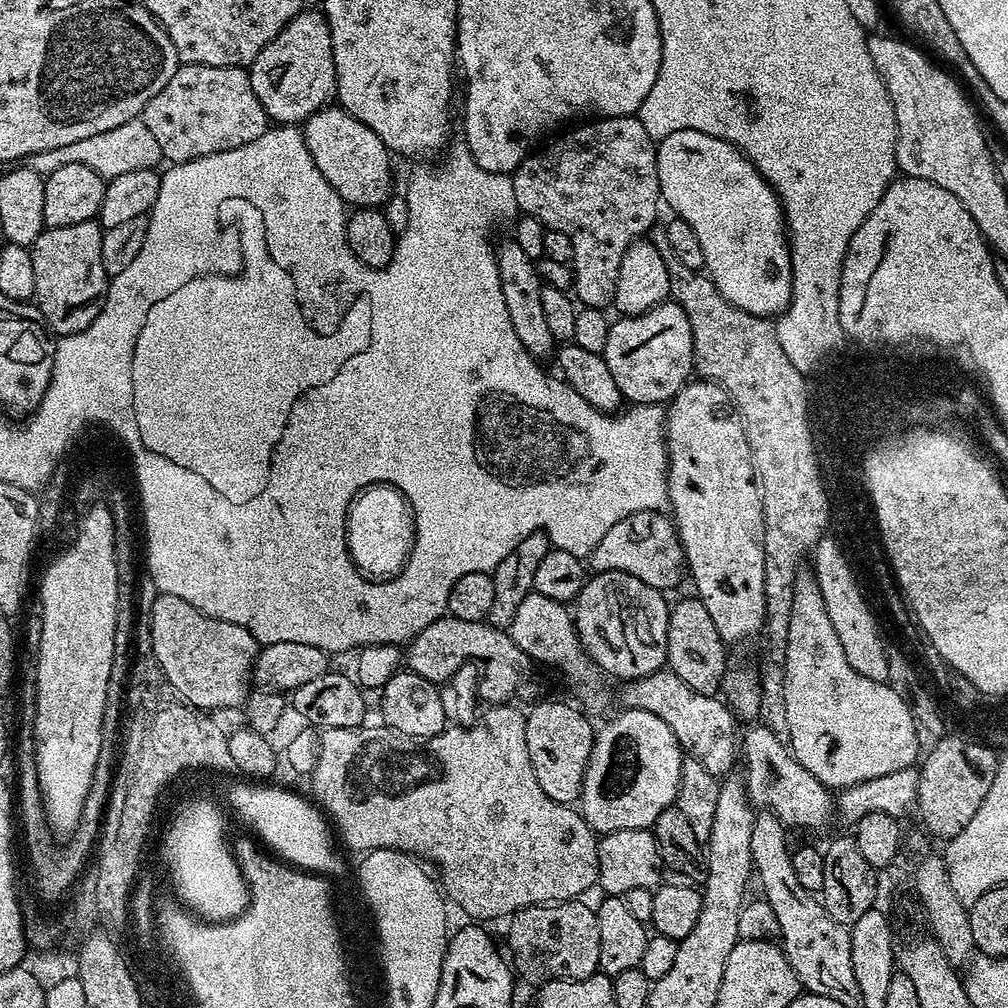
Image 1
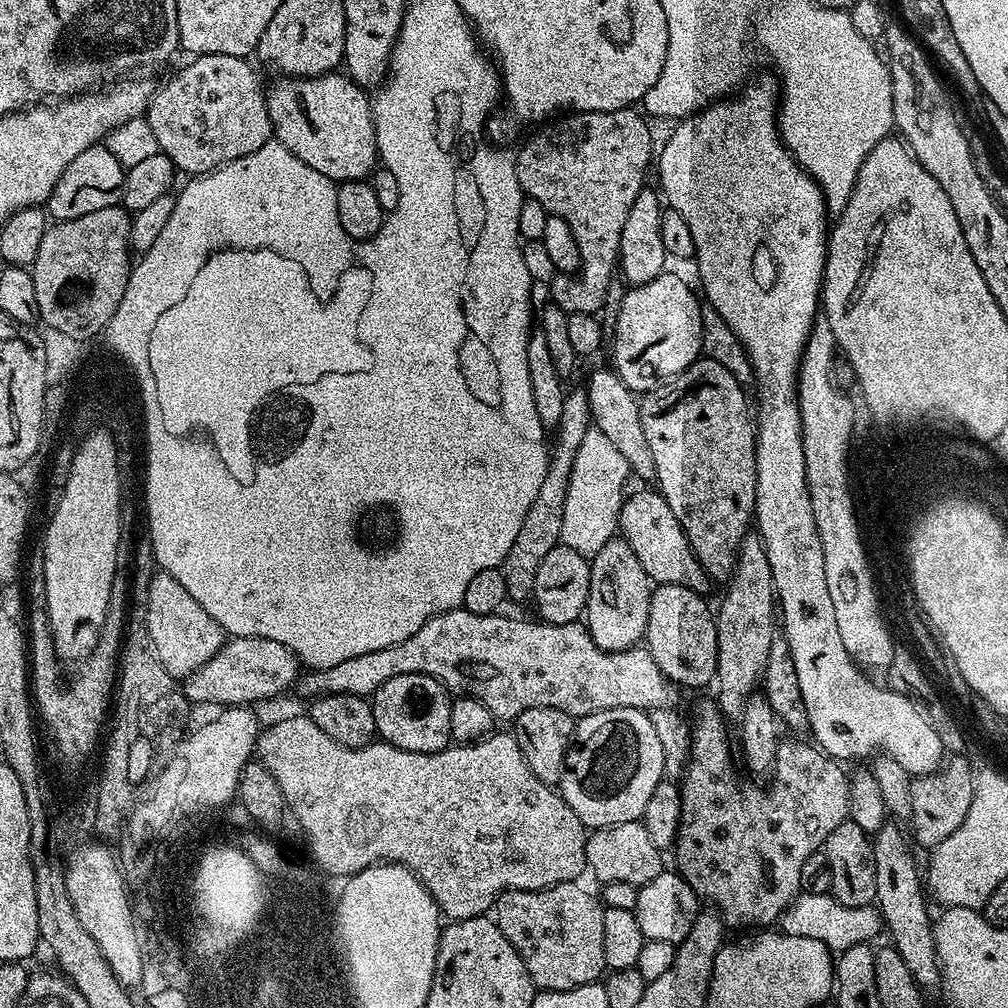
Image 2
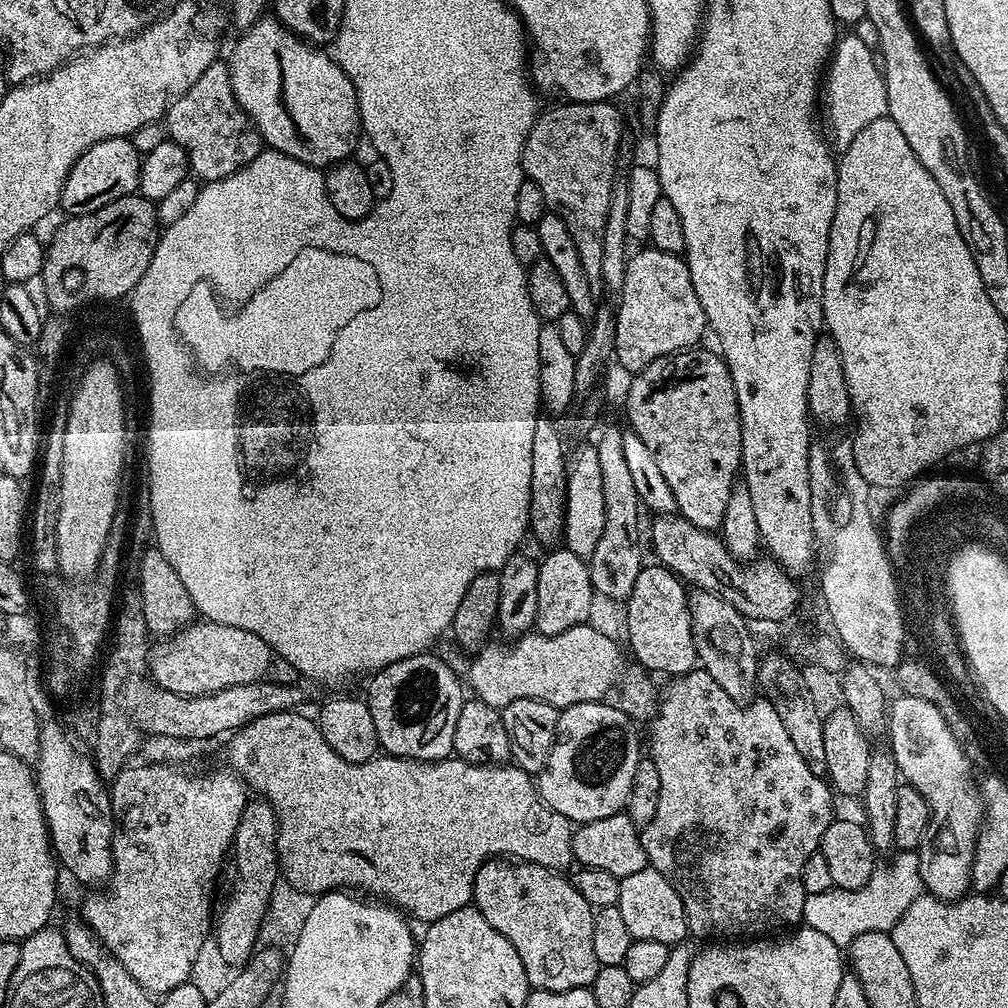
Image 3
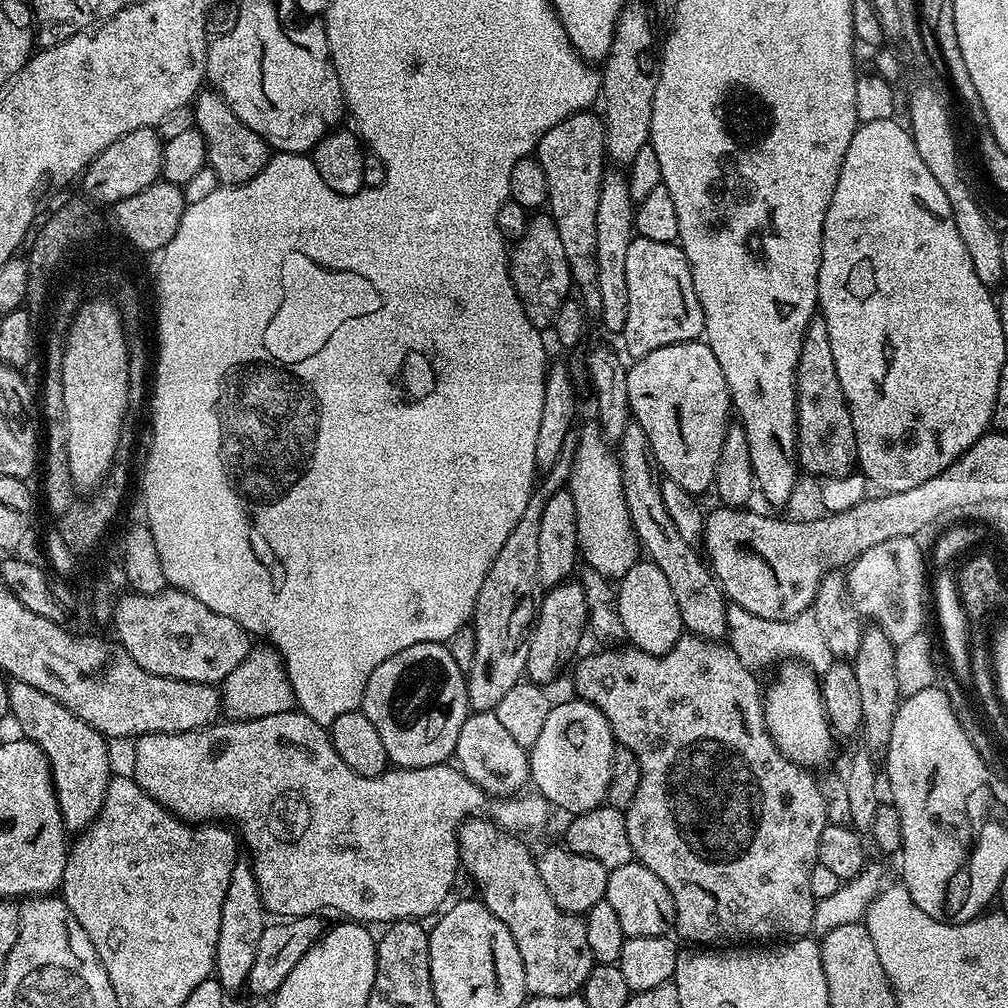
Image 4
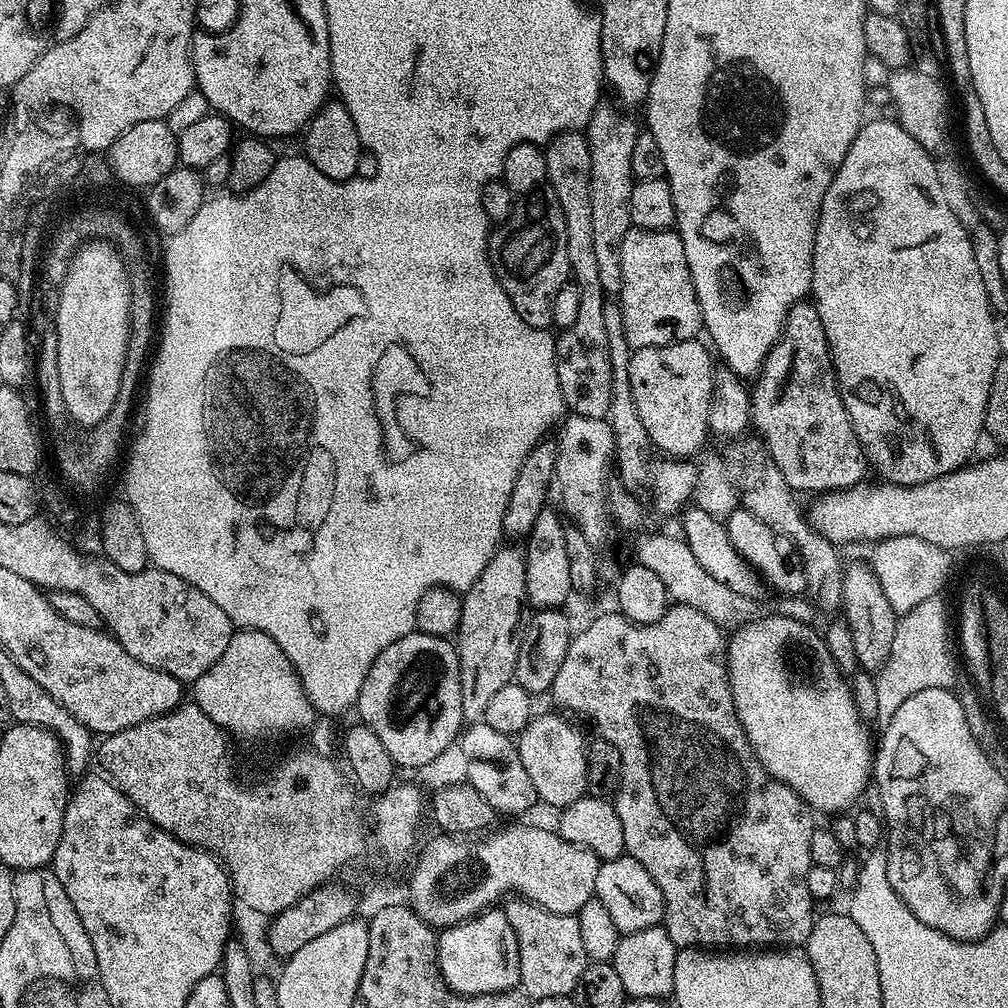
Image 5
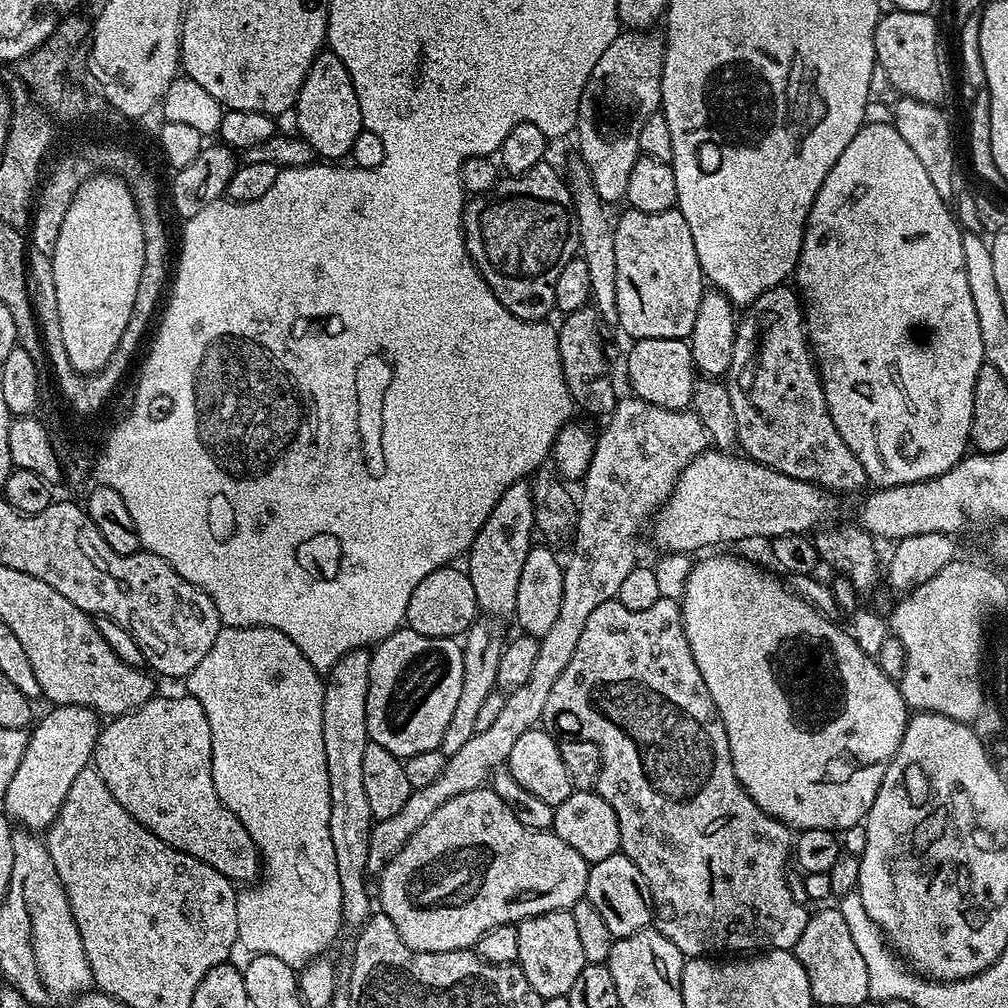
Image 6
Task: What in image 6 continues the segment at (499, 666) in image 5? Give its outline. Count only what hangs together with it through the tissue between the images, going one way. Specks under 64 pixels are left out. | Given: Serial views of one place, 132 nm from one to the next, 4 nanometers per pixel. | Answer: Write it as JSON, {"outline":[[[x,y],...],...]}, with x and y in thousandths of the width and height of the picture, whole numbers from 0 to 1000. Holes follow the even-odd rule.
{"outline":[[[484,613],[473,614],[464,624],[458,635],[460,645],[460,672],[458,673],[458,689],[454,692],[454,700],[450,700],[450,712],[446,712],[446,720],[442,720],[442,728],[438,728],[438,736],[436,744],[442,752],[454,748],[454,744],[458,744],[458,740],[462,740],[462,736],[466,736],[468,730],[473,729],[471,714],[474,712],[474,703],[482,696],[482,692],[486,692],[488,687],[493,686],[492,674],[494,673],[494,657],[500,648],[501,632],[496,632],[495,625],[497,620],[489,617]]]}

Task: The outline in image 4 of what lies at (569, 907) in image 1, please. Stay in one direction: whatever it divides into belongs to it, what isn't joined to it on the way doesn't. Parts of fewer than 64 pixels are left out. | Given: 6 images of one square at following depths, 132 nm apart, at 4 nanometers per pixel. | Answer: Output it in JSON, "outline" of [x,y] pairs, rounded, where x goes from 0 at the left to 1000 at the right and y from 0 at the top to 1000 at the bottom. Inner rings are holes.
{"outline":[[[479,809],[459,813],[452,824],[452,834],[456,840],[456,856],[459,864],[468,868],[470,876],[476,880],[474,891],[506,923],[506,931],[510,931],[510,938],[514,938],[514,946],[518,946],[518,958],[522,966],[522,978],[528,988],[542,990],[558,990],[572,987],[578,981],[581,970],[588,958],[585,938],[581,936],[581,919],[574,908],[559,905],[546,891],[546,883],[536,870],[536,859],[533,850],[519,837],[515,828],[496,821],[487,812]]]}

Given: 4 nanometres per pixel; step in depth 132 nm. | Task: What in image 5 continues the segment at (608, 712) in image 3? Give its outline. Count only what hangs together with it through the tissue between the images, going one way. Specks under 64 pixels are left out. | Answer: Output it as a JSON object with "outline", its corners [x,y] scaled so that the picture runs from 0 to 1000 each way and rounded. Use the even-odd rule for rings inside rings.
{"outline":[[[544,706],[541,710],[529,709],[524,718],[514,727],[512,740],[530,776],[530,784],[537,795],[549,798],[552,804],[558,803],[565,796],[573,796],[583,784],[581,776],[581,734],[567,718],[563,718],[556,710]]]}

